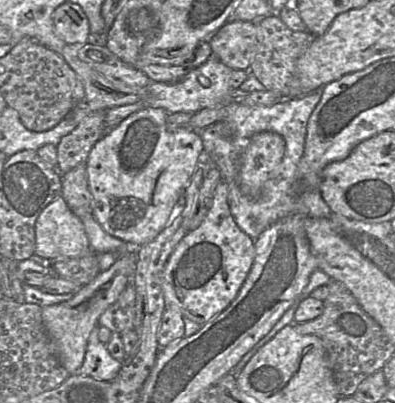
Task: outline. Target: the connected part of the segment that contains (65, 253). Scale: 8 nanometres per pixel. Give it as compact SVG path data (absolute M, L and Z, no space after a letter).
M61 196L39 214L35 238L34 255L45 259L77 258L92 251L82 219L70 210Z

